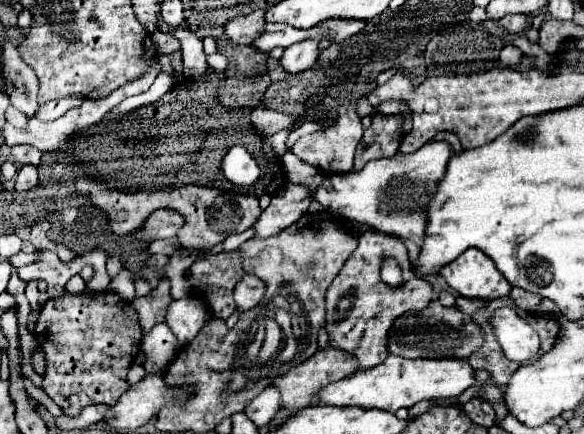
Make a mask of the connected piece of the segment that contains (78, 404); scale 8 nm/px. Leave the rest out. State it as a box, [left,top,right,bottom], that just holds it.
[35,292,141,416]

